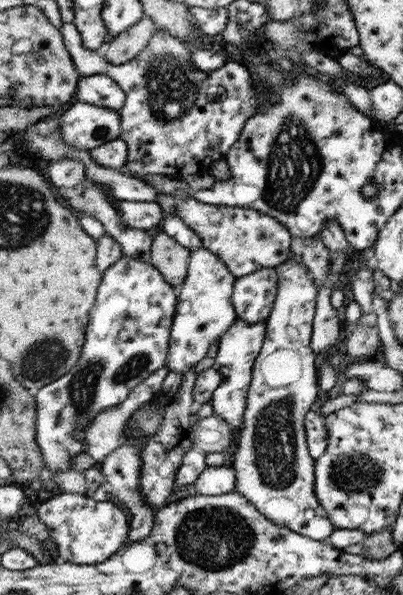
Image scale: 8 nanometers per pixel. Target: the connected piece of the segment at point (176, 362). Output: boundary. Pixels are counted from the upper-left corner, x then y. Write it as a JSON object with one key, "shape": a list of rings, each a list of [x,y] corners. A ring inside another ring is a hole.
{"shape":[[[203,247],[191,250],[187,279],[178,289],[176,312],[170,331],[170,344],[166,366],[173,373],[187,373],[201,359],[205,359],[209,347],[238,318],[231,297],[236,277],[229,268],[208,249]]]}

